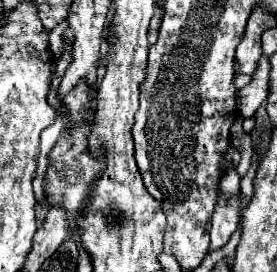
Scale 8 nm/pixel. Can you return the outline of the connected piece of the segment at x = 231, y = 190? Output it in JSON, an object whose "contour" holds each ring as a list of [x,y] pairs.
{"contour":[[[230,168],[224,172],[224,176],[220,178],[220,190],[226,196],[236,196],[240,192],[240,176],[238,176],[236,168]]]}

